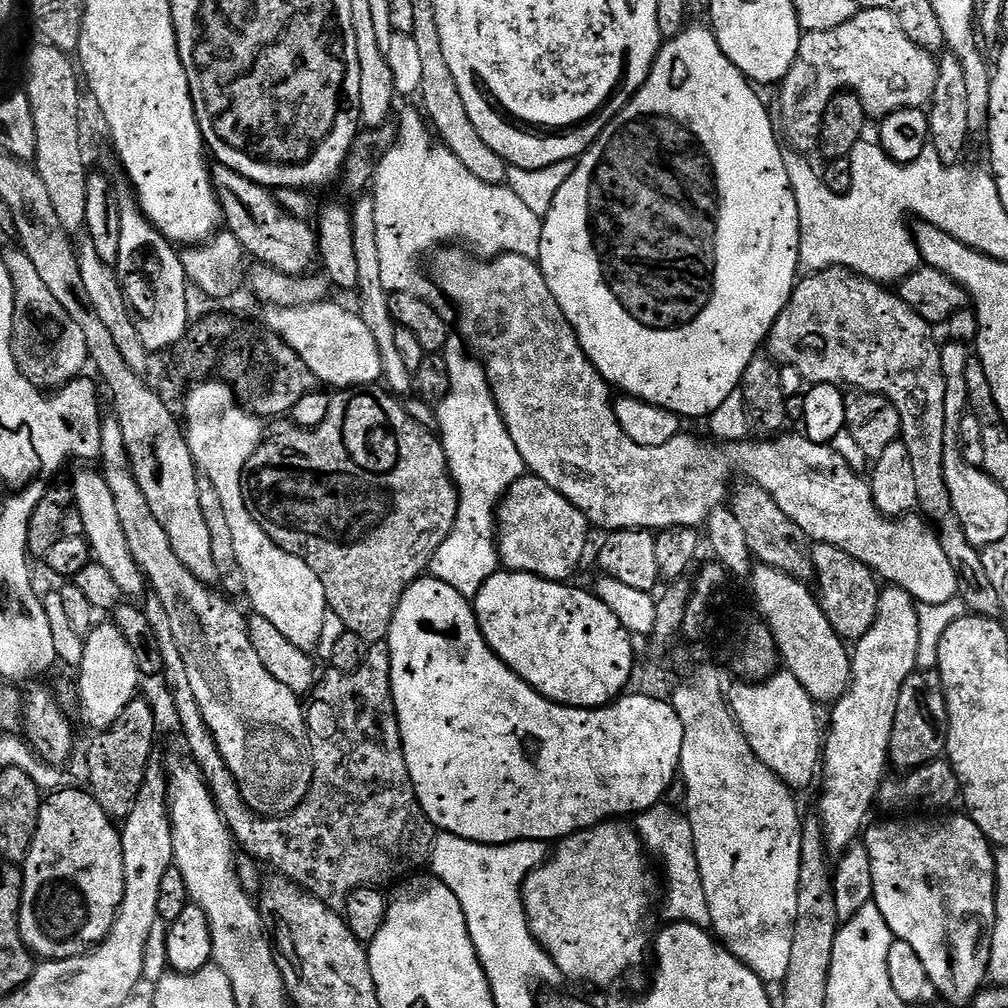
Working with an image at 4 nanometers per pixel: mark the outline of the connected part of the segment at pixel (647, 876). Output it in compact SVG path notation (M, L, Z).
M605 822L564 837L555 845L548 859L526 877L523 893L528 929L548 951L549 958L565 981L612 984L635 964L643 962L644 951L650 948L648 895L656 888L656 876L648 869L647 859L640 833L631 823Z

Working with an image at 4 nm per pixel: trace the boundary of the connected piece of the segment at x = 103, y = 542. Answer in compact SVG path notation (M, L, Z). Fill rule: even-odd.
M99 471L80 472L70 480L74 510L82 514L82 522L86 525L83 537L88 542L95 563L102 565L114 582L118 582L121 597L143 597L146 592L146 577L144 572L134 562L134 554L130 554L130 542L126 542L126 530L122 530L122 521L118 519L118 509L114 502L114 494L110 494L110 486Z

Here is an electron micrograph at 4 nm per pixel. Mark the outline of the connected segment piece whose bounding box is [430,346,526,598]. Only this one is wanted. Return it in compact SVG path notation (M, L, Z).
M449 347L444 356L446 366L450 370L450 390L444 401L435 409L436 420L440 423L440 445L444 448L452 481L455 482L460 495L458 518L446 542L438 546L430 565L430 574L435 580L446 582L446 586L454 586L458 594L474 598L482 590L484 583L501 567L496 510L500 506L501 498L508 493L510 485L518 477L525 475L526 469L522 454L518 454L518 446L514 446L514 438L510 438L510 430L506 430L506 422L496 405L483 363L463 347L460 348Z

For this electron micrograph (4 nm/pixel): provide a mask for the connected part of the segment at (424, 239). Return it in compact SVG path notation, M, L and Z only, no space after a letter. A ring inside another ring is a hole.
M419 107L406 109L400 120L398 119L396 144L388 151L386 158L382 158L376 177L372 179L370 194L374 198L374 219L378 226L382 286L386 286L389 294L409 292L423 300L435 301L438 289L425 273L424 276L420 273L420 259L453 242L467 246L480 258L522 254L526 258L536 260L540 255L544 229L542 217L533 214L520 201L518 194L514 194L514 190L504 184L491 184L482 182L482 178L474 178L474 174L470 174L470 170L466 170L466 166L462 166L462 162L454 158L450 149L437 139Z

